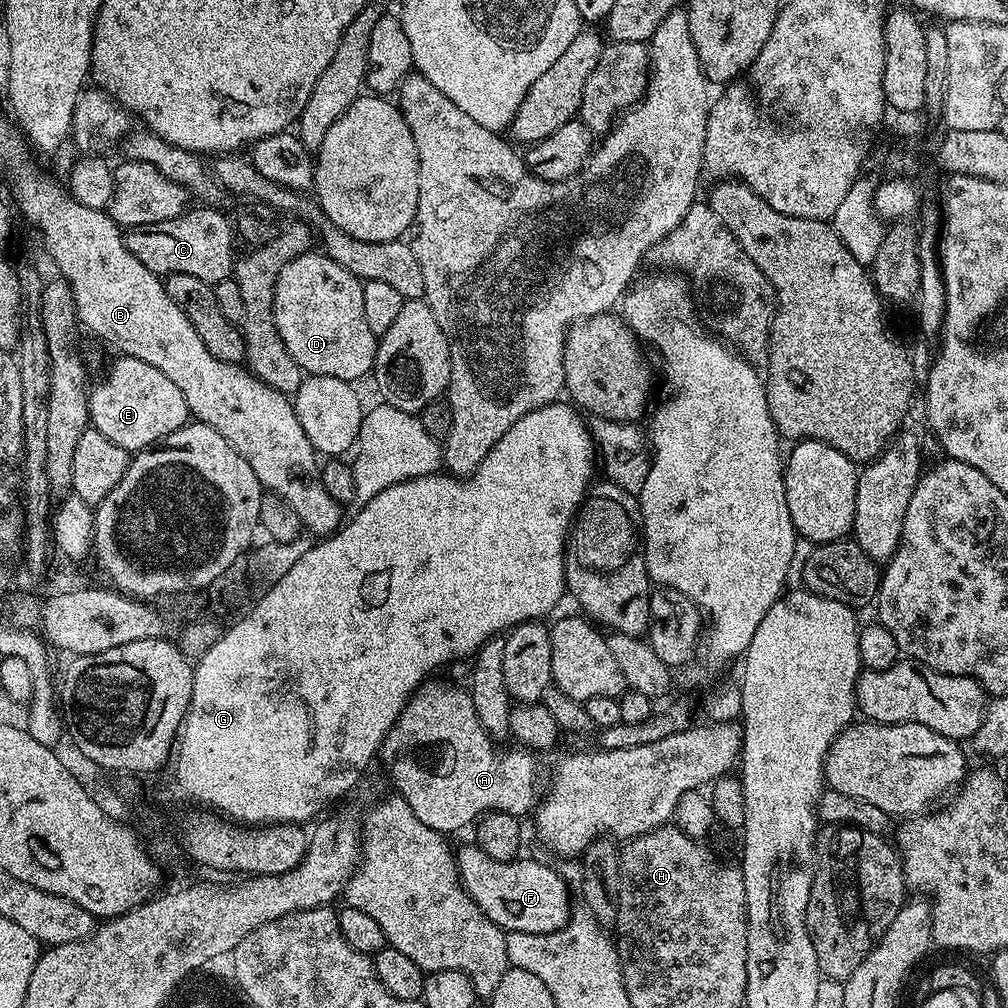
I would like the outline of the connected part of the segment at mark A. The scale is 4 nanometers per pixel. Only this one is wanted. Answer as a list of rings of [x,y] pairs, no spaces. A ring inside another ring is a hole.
[[[425,682],[408,699],[408,704],[402,710],[400,717],[396,719],[394,726],[386,734],[384,743],[380,745],[378,760],[379,763],[384,763],[384,768],[388,771],[388,776],[392,779],[393,786],[396,787],[393,788],[395,795],[402,797],[410,806],[410,810],[414,810],[414,818],[418,818],[418,822],[423,822],[424,825],[430,826],[430,830],[441,834],[449,834],[448,832],[462,831],[468,823],[469,827],[473,821],[489,810],[505,812],[511,816],[519,816],[521,818],[527,817],[527,812],[529,815],[538,803],[542,787],[540,788],[540,772],[536,769],[537,757],[523,746],[517,747],[517,752],[496,752],[496,748],[492,744],[495,744],[493,737],[489,736],[488,732],[482,726],[482,722],[478,720],[478,714],[474,710],[474,702],[470,693],[463,687],[455,688],[452,684],[431,684],[431,682]]]

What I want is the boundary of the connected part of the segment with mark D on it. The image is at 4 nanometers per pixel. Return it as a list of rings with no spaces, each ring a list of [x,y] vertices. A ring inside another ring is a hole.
[[[309,250],[298,258],[286,262],[286,266],[282,266],[278,274],[272,302],[272,313],[278,326],[278,334],[301,373],[359,382],[358,380],[367,372],[369,375],[373,371],[378,343],[378,337],[366,323],[366,313],[362,306],[364,285],[358,277],[350,274],[350,270],[338,266],[338,262],[315,251]]]

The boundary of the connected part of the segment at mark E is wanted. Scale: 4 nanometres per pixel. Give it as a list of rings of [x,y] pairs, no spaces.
[[[121,355],[108,368],[108,373],[91,389],[88,397],[88,418],[110,442],[125,448],[129,454],[143,452],[158,445],[180,427],[189,423],[190,413],[182,390],[162,374],[154,370],[150,362],[142,362],[133,356]]]

